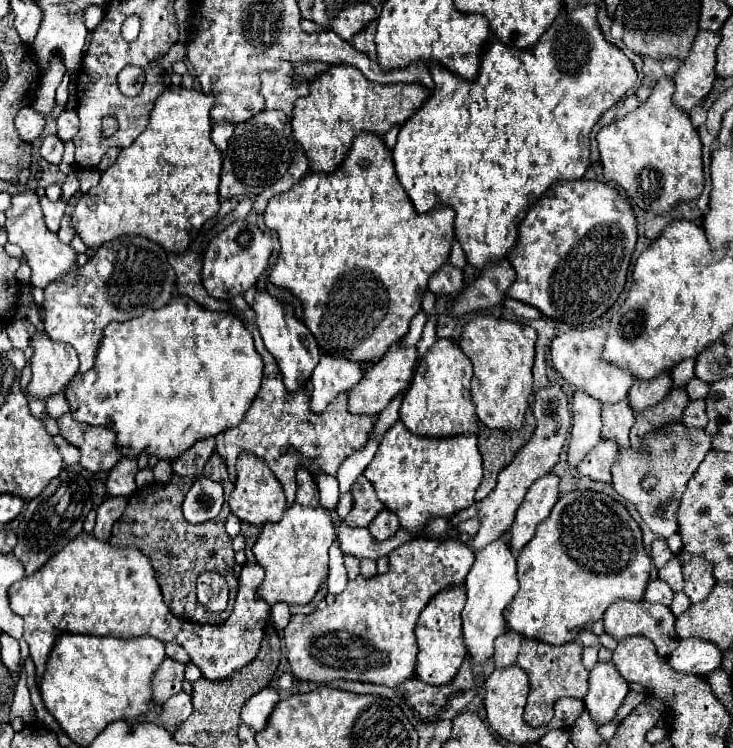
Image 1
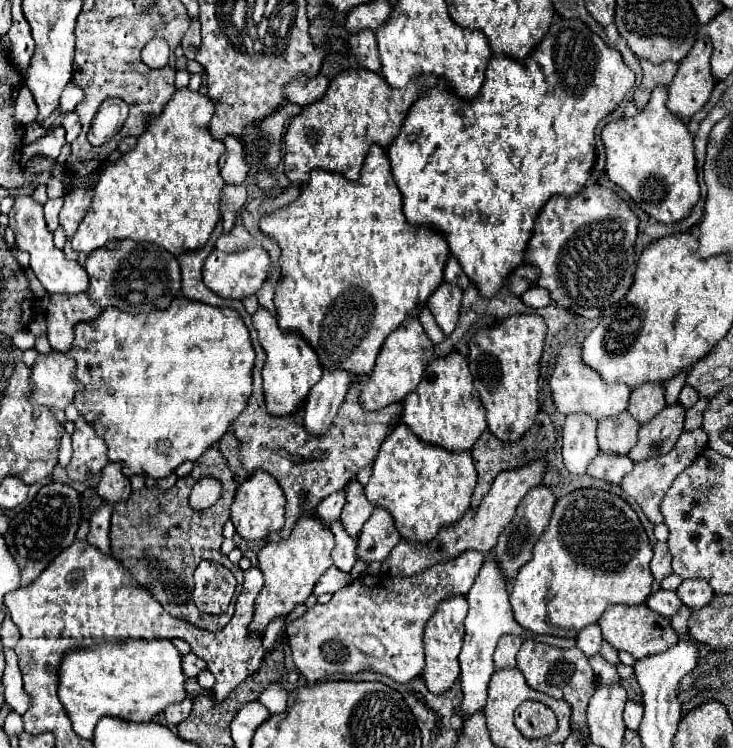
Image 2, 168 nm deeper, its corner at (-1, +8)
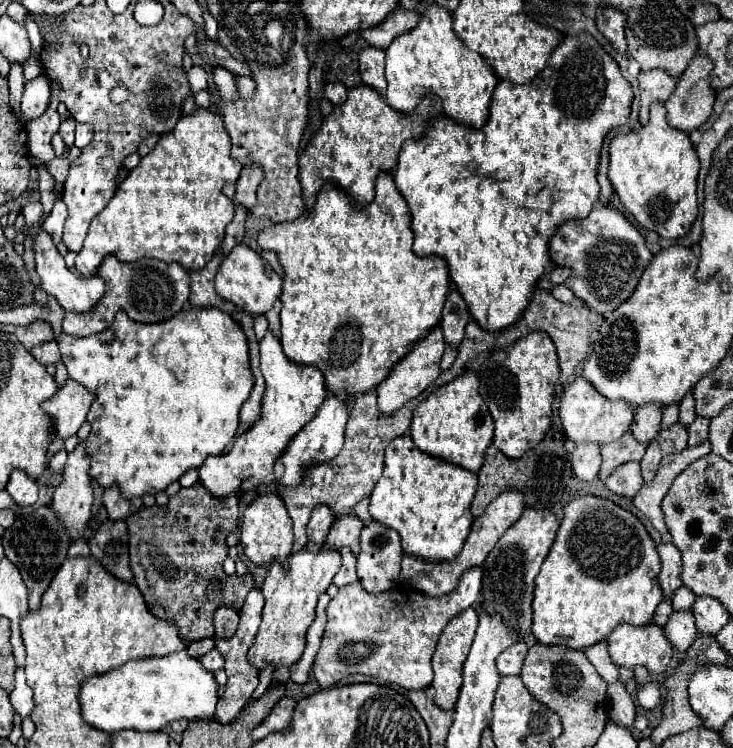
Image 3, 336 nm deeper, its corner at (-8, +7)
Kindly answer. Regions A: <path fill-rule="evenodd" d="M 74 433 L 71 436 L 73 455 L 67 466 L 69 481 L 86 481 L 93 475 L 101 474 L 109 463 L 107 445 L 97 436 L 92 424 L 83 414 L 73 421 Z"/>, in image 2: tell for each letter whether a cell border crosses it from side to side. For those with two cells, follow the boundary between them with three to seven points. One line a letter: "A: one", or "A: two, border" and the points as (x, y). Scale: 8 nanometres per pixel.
A: one

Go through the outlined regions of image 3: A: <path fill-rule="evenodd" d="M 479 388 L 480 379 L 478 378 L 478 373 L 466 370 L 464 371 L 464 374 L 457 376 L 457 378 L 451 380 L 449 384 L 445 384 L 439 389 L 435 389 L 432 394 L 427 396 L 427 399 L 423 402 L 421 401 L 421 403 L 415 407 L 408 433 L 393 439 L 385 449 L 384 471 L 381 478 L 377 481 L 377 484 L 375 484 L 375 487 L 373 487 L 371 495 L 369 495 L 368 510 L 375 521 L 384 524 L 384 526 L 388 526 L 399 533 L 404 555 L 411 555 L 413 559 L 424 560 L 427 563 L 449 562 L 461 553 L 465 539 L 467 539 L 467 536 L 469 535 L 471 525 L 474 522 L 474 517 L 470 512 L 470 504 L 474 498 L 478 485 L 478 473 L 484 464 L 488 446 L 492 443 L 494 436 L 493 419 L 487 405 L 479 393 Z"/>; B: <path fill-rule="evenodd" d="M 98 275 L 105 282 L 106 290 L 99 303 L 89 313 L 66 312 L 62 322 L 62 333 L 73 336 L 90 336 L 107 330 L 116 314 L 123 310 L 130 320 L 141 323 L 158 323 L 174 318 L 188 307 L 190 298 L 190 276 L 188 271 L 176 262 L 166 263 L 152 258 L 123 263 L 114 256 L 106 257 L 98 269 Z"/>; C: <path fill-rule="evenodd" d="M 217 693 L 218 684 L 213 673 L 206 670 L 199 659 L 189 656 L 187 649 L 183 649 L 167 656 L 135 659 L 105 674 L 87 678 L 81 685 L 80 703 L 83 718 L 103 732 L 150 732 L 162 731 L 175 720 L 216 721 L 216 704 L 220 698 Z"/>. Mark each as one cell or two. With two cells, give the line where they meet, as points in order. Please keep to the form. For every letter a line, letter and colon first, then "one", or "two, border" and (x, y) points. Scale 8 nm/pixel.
A: two, border (408, 433), (412, 441), (429, 455), (460, 465), (477, 474)
B: one
C: one

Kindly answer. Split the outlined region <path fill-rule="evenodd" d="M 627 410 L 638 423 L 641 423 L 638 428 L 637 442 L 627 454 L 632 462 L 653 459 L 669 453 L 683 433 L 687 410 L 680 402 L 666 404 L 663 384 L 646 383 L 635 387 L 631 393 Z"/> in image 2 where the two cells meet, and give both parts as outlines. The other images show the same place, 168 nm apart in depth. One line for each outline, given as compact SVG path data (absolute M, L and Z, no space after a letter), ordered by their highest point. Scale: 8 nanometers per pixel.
M646 383L633 389L628 405L628 412L638 423L651 421L666 407L663 384Z
M680 402L666 404L651 421L640 424L637 442L627 454L632 462L653 459L669 453L683 433L686 411Z

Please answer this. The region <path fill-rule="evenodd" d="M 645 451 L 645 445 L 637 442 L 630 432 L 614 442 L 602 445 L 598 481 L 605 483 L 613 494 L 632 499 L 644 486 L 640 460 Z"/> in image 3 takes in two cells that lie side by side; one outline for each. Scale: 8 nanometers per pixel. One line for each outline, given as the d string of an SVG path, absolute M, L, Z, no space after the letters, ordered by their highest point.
M626 432L614 442L602 445L600 447L602 463L598 481L604 483L607 477L609 477L618 466L632 461L640 463L643 455L645 455L645 451L645 445L637 442L630 432Z
M632 461L618 466L604 483L613 494L632 499L644 486L640 463Z

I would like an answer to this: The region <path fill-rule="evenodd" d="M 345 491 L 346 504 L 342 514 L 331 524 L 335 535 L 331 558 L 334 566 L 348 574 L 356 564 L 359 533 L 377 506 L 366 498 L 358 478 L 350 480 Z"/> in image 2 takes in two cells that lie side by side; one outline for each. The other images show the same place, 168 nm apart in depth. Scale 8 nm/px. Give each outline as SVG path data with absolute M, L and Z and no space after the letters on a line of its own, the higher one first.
M358 478L350 480L345 491L346 504L339 518L344 523L346 531L356 537L377 506L366 498L364 486L360 484Z
M340 518L331 524L331 531L335 535L335 546L331 552L332 562L340 571L348 574L356 564L359 536L350 535Z

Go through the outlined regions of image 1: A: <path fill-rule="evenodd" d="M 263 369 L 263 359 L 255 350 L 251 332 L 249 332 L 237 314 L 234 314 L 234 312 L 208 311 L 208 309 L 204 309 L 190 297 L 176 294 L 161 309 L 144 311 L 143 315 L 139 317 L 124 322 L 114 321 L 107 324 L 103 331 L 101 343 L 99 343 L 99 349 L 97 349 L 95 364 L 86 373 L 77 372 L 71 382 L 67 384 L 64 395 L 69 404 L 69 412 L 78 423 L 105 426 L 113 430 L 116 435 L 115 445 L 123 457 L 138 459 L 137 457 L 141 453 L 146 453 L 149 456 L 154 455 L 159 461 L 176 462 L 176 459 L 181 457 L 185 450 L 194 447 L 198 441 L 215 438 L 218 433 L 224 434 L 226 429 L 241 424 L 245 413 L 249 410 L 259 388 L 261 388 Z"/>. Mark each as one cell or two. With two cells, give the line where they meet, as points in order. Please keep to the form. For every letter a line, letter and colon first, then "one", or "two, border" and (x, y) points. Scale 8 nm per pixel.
A: one

